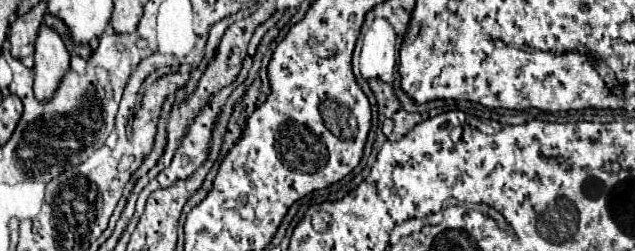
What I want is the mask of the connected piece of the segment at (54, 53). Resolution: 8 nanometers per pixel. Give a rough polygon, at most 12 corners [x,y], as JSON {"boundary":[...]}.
{"boundary":[[41,25],[35,41],[35,97],[51,101],[69,73],[61,37]]}

